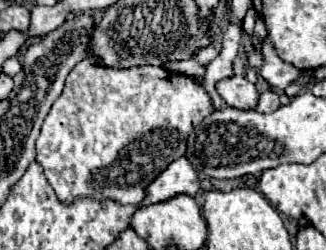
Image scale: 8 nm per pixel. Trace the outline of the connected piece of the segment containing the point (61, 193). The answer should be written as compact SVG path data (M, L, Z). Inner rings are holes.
M84 58L66 78L64 92L52 104L42 132L36 140L36 162L44 168L46 180L62 204L78 198L114 200L116 204L138 204L146 188L176 158L186 152L186 138L206 116L212 114L212 98L190 76L174 74L158 66L104 66L96 58Z

